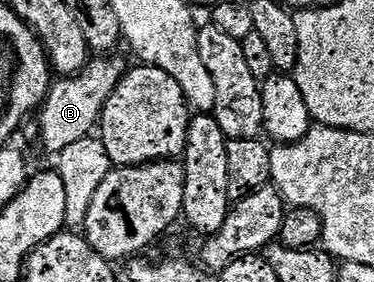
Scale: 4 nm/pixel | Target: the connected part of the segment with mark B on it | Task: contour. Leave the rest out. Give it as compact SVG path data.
M93 59L79 73L58 78L48 88L37 118L39 117L41 141L52 155L57 155L69 145L86 138L96 128L104 103L108 101L124 72L125 65L117 59Z

